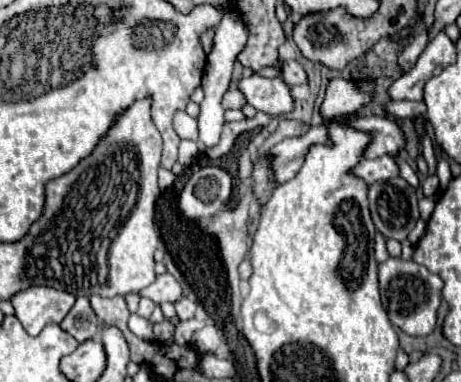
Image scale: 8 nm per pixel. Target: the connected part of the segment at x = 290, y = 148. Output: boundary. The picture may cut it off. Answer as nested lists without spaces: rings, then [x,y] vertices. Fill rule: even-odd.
[[[323,125],[311,127],[305,135],[295,139],[285,139],[277,143],[273,149],[269,149],[269,155],[273,155],[273,169],[275,169],[275,181],[283,183],[289,181],[303,165],[303,157],[307,149],[315,143],[327,143],[327,131]]]

